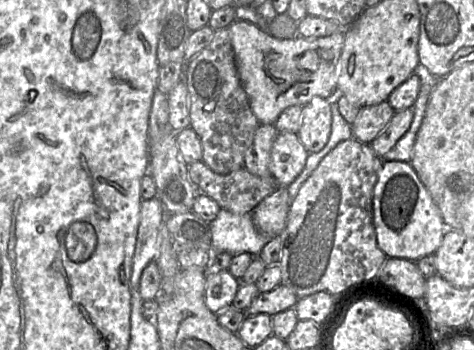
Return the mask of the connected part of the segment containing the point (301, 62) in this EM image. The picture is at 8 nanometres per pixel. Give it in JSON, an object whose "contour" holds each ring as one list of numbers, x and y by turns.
{"contour":[[235,19,228,30,241,85,260,124,274,124,285,109,304,106,313,97,335,99,338,96,337,76,344,29,326,37,277,39,254,24]]}

